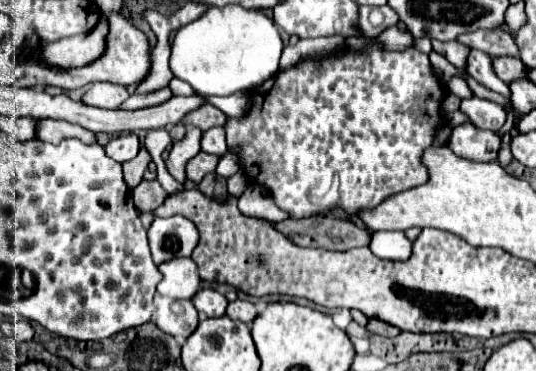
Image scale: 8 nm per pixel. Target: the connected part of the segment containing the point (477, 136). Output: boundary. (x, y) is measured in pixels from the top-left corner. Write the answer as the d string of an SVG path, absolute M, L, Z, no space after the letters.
M471 122L455 126L447 146L461 158L473 162L493 162L499 152L501 138L489 130L479 130Z

